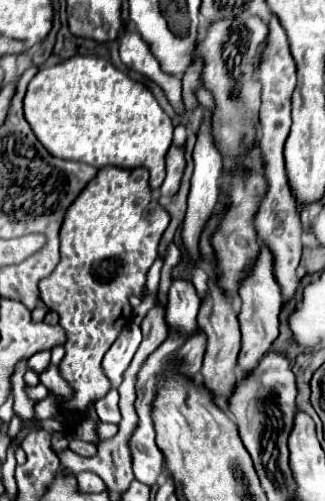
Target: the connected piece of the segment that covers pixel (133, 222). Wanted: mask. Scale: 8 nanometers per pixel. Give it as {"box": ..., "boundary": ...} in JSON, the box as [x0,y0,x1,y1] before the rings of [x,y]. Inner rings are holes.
{"box":[39,168,169,428],"boundary":[[[99,168],[97,176],[79,192],[79,196],[65,212],[59,232],[61,260],[55,270],[39,282],[39,292],[43,304],[59,314],[59,324],[67,334],[65,358],[61,360],[61,376],[73,388],[73,396],[59,404],[59,410],[53,414],[53,418],[67,428],[75,428],[79,422],[83,422],[89,416],[89,406],[109,392],[109,380],[101,368],[101,360],[117,340],[121,328],[131,320],[133,310],[129,296],[141,294],[147,280],[147,270],[157,258],[157,244],[167,224],[169,214],[157,200],[153,200],[149,188],[149,172],[145,168]]]}

